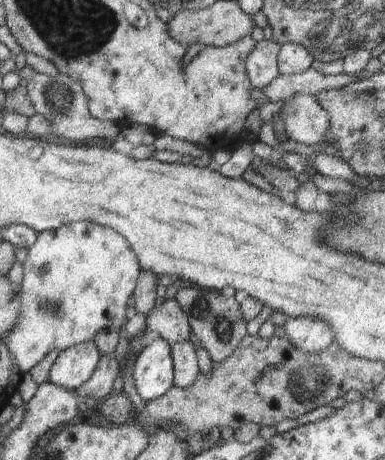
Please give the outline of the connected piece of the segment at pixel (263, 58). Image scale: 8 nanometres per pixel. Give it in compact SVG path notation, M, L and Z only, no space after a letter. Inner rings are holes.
M261 40L256 42L253 50L245 59L246 71L255 88L262 90L277 75L280 74L277 64L278 52L280 45L274 40Z

